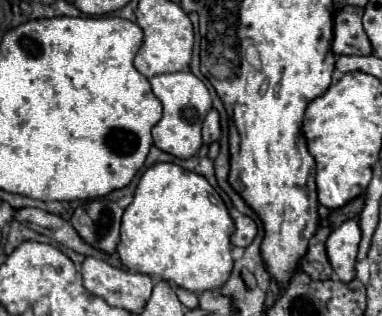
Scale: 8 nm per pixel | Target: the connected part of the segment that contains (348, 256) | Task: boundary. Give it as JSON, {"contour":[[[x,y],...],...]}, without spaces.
{"contour":[[[348,219],[340,227],[336,227],[328,241],[326,241],[326,251],[330,265],[334,267],[336,275],[340,281],[348,283],[348,279],[356,277],[356,253],[358,253],[358,243],[360,243],[360,227],[356,221]]]}

